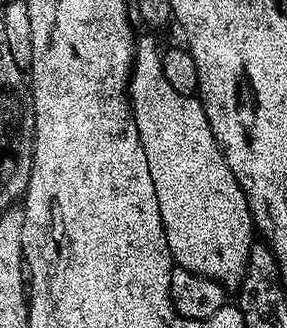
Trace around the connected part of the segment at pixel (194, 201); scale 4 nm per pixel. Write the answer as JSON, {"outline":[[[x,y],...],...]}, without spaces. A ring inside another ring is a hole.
{"outline":[[[149,42],[136,47],[129,76],[129,104],[133,108],[133,119],[143,152],[147,152],[147,168],[151,168],[151,184],[155,184],[159,216],[163,216],[163,228],[167,232],[167,248],[171,248],[171,256],[180,269],[215,280],[226,288],[240,287],[255,241],[255,227],[247,196],[243,188],[239,188],[221,145],[211,132],[200,97],[183,96],[183,92],[175,92],[175,88],[171,88],[167,76],[163,76],[161,56],[162,51],[156,50]]]}

